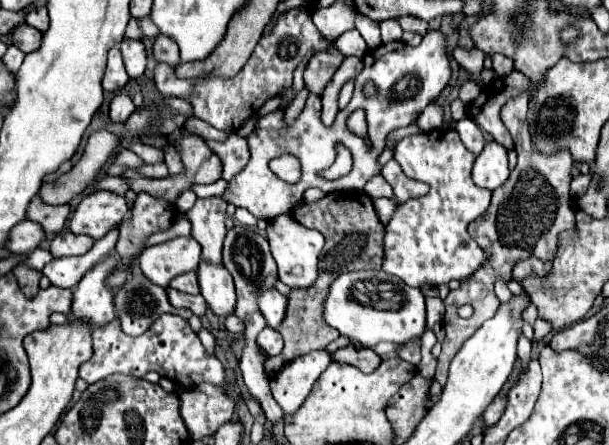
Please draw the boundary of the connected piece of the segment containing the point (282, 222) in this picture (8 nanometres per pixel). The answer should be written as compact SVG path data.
M283 213L267 223L267 239L271 243L271 253L273 253L277 267L279 267L279 281L283 281L285 285L295 287L295 289L311 287L317 277L319 253L325 245L323 235L319 231L313 231L313 229L299 225L293 215Z

